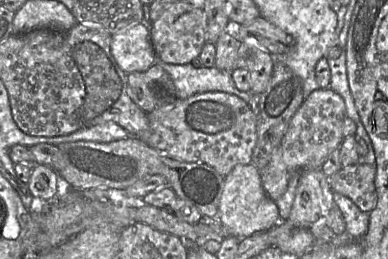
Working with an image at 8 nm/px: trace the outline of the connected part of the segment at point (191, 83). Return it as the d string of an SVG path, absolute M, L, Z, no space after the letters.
M157 57L156 63L171 77L176 97L179 99L186 99L194 94L208 91L221 91L236 95L250 104L252 93L237 89L229 72L221 71L215 66L196 68L191 63L168 64Z

